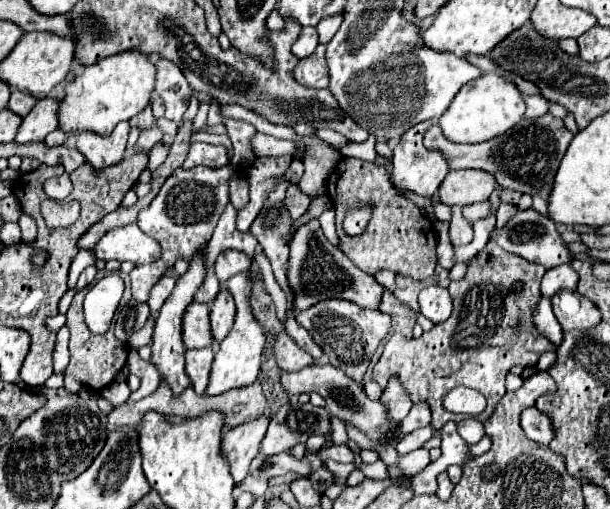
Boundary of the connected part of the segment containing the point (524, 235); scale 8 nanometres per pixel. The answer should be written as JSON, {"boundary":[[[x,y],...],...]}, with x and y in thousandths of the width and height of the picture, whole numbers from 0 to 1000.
{"boundary":[[[874,409],[848,417],[841,428],[834,428],[828,448],[821,448],[821,452],[808,448],[805,472],[815,475],[815,483],[821,483],[825,491],[831,491],[838,499],[848,499],[848,503],[854,503],[867,515],[887,519],[893,527],[910,527],[910,523],[936,515],[936,499],[926,487],[916,456],[910,452],[910,440],[897,424],[887,424],[884,417],[877,417]]]}

